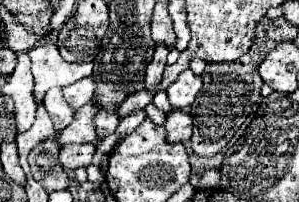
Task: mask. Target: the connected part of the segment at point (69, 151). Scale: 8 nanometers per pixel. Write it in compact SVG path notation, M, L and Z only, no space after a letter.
M83 143L83 145L63 145L61 151L59 151L59 163L61 163L63 169L89 167L93 155L95 155L95 145L93 145L93 143Z

